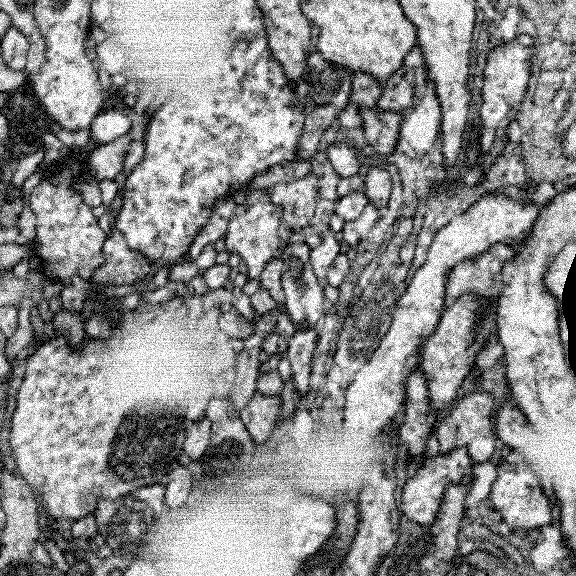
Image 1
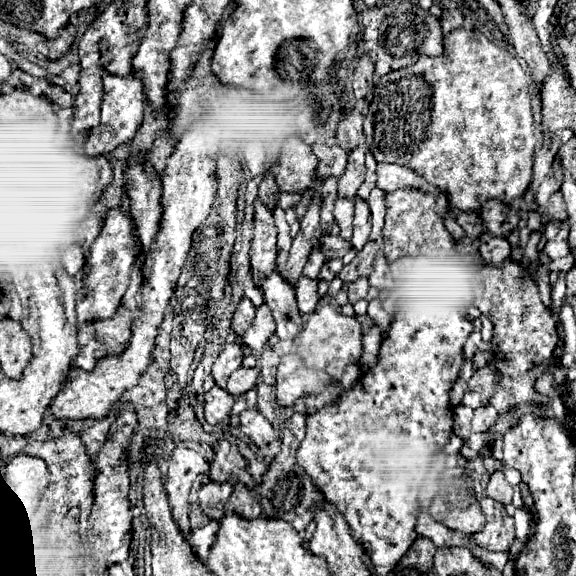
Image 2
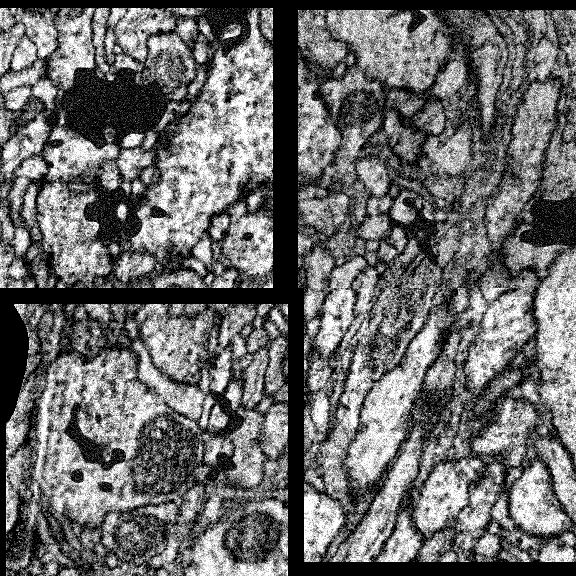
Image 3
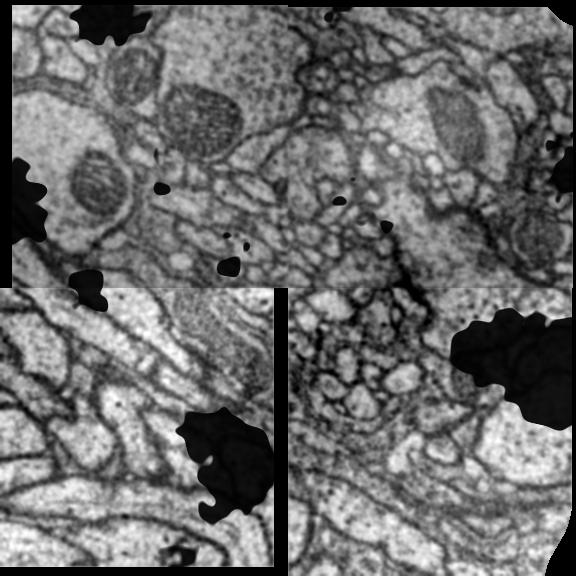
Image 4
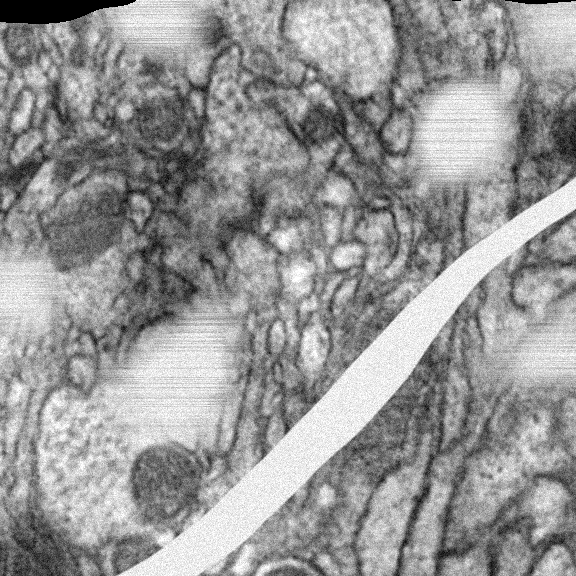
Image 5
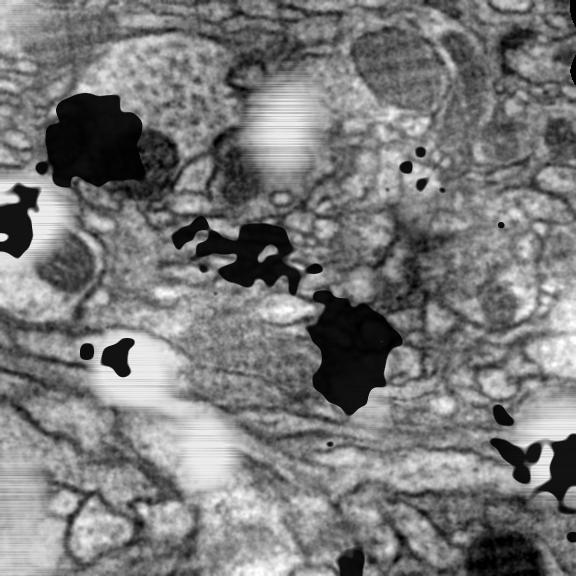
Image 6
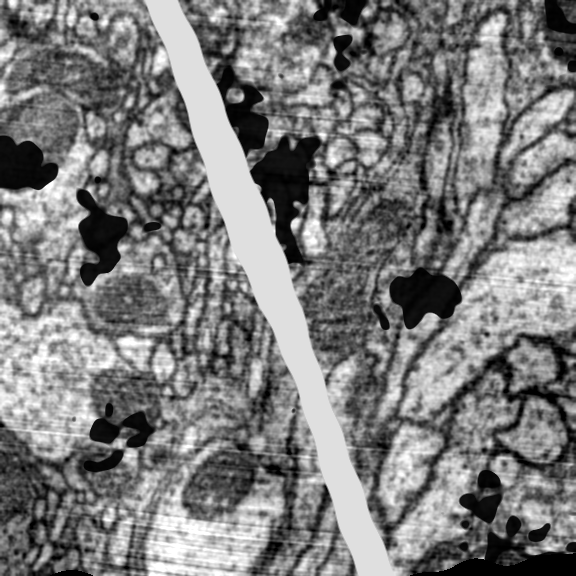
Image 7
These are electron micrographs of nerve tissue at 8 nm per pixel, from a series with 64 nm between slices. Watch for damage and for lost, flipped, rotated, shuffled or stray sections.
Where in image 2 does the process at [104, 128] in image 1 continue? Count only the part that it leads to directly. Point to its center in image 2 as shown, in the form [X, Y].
[484, 417]

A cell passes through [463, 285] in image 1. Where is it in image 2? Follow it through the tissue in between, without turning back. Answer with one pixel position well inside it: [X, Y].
[108, 337]

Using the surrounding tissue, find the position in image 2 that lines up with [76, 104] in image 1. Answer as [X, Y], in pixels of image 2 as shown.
[528, 433]

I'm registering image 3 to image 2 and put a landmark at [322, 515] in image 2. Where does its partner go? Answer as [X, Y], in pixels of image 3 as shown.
[328, 80]

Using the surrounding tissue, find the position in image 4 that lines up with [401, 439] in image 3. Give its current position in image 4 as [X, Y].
[105, 321]

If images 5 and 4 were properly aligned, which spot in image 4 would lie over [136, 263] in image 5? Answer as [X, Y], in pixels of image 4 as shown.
[411, 165]

